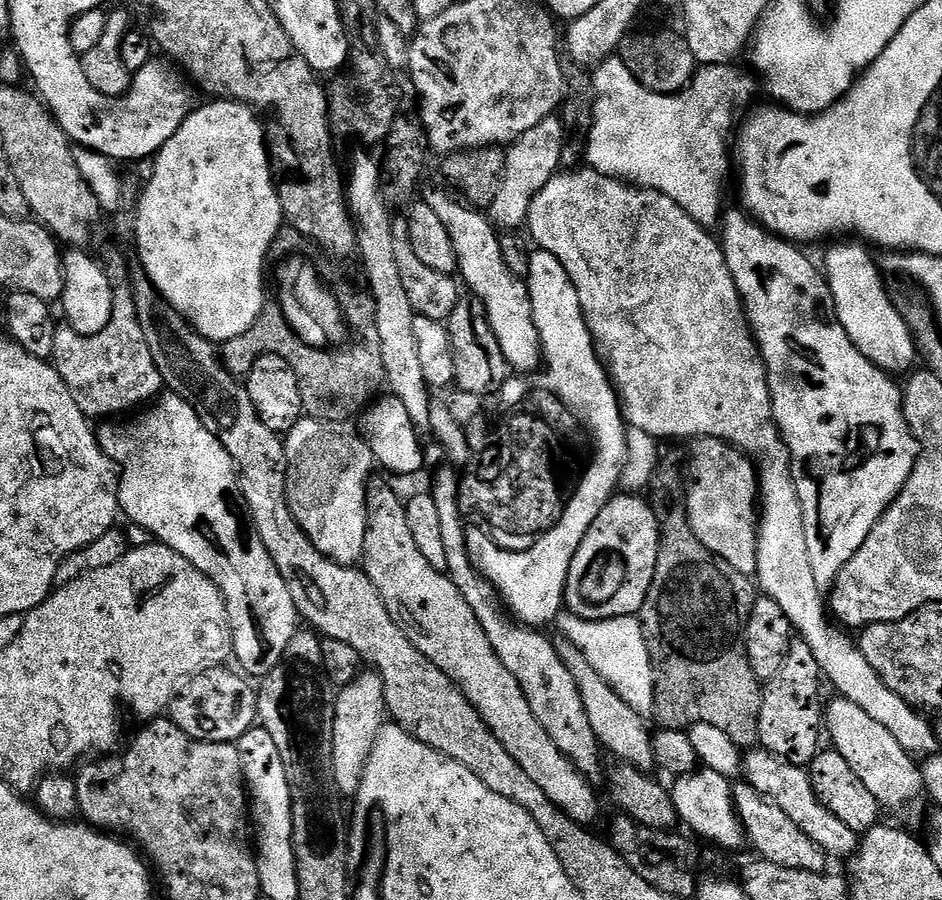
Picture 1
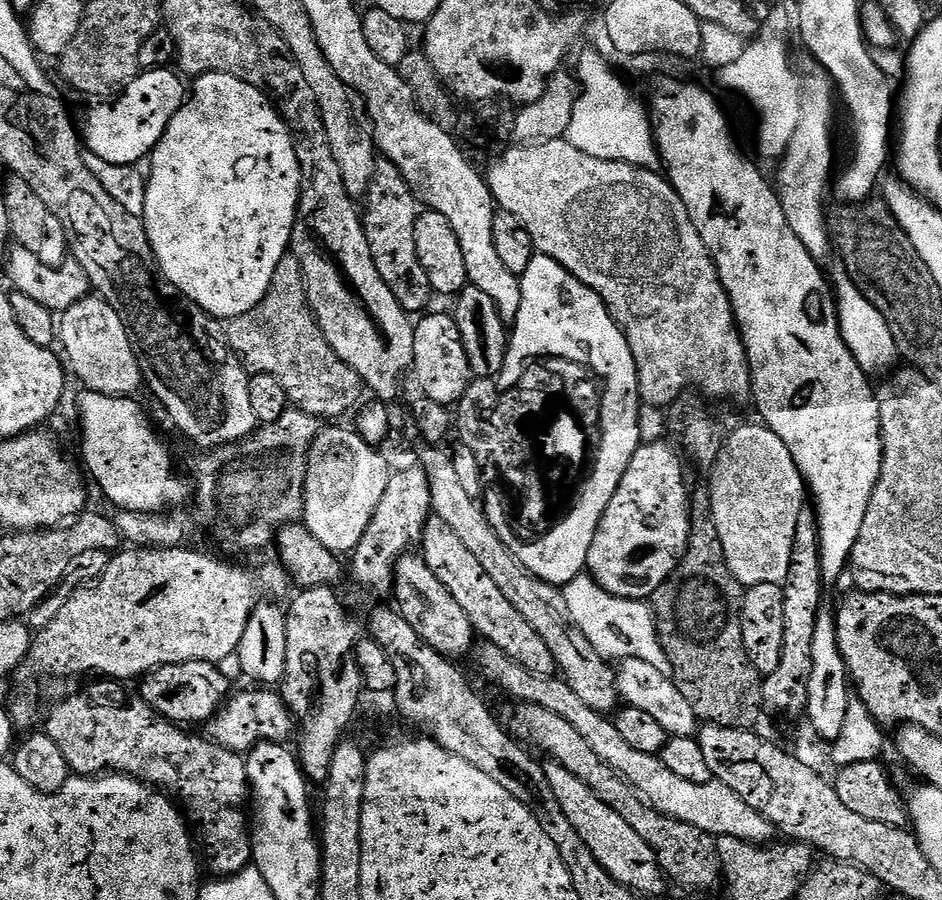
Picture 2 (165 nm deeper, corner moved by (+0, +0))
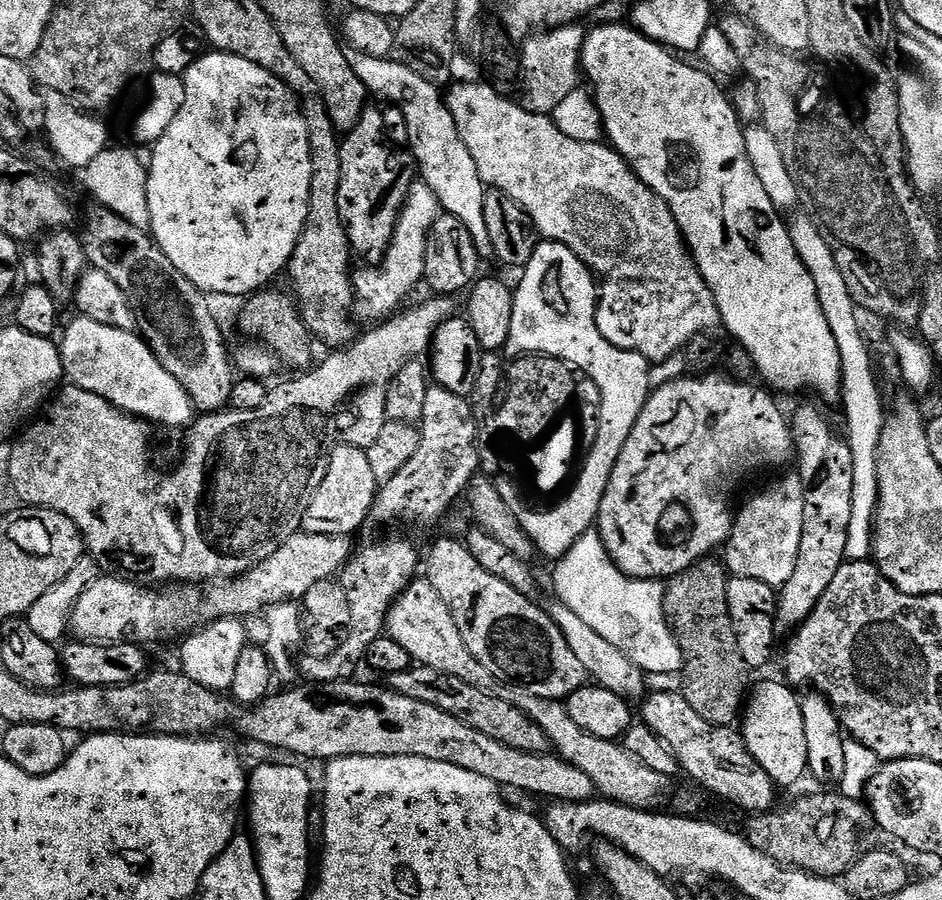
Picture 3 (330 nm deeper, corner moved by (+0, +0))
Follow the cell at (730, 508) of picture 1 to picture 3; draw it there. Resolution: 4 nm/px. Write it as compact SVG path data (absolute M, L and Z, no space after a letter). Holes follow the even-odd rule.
M796 474L786 477L777 488L768 488L761 496L754 497L741 512L739 509L732 526L732 537L726 545L727 571L732 576L755 578L757 582L766 582L766 586L777 590L783 588L786 582L790 582L790 574L794 574L794 566L798 566L798 546L802 546L803 509L804 481Z

